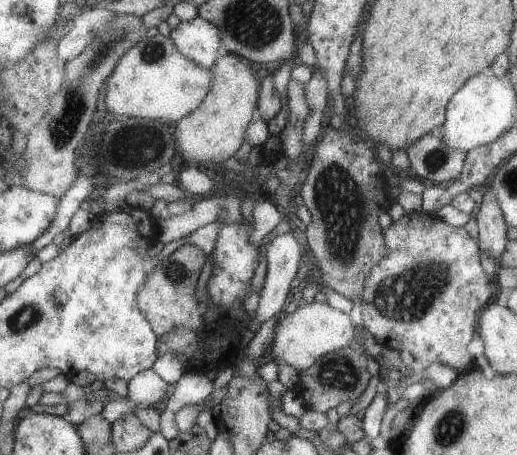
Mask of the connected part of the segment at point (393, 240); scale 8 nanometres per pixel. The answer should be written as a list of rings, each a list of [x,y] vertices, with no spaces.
[[[423,211],[407,212],[402,219],[394,221],[384,231],[384,237],[387,238],[388,257],[384,257],[380,261],[380,265],[376,265],[372,269],[371,276],[368,277],[364,286],[364,297],[362,297],[363,321],[364,327],[368,331],[367,335],[374,337],[379,345],[399,351],[409,351],[416,360],[424,364],[424,368],[427,368],[430,364],[440,363],[465,373],[468,371],[468,367],[472,365],[472,361],[474,361],[474,355],[470,355],[470,351],[468,351],[468,343],[474,339],[474,335],[478,332],[481,312],[488,306],[488,301],[494,295],[494,282],[492,283],[492,279],[488,279],[486,271],[482,267],[482,259],[480,259],[482,251],[480,251],[481,247],[478,247],[479,243],[476,243],[475,239],[470,237],[470,233],[464,227],[450,225],[450,223],[446,223],[444,219],[440,219],[435,214]]]

